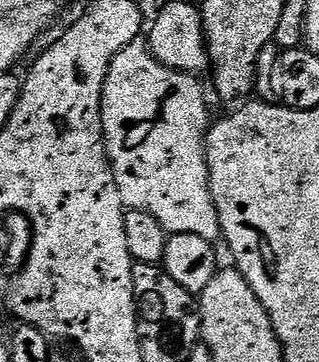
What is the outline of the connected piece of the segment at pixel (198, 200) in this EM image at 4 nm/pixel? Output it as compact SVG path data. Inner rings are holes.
M138 39L131 42L127 47L123 47L123 51L114 55L111 67L107 71L107 79L101 96L101 129L105 133L105 150L109 156L109 166L113 168L121 202L126 209L138 209L155 215L155 219L159 219L161 226L170 235L174 233L203 235L203 239L216 242L221 237L221 224L217 218L215 203L211 195L209 164L205 158L205 137L209 134L211 116L209 117L209 105L205 102L205 89L197 80L198 78L192 73L187 73L183 69L172 69L163 63L159 63L159 59L155 59L155 55L149 50L149 46L144 40Z

